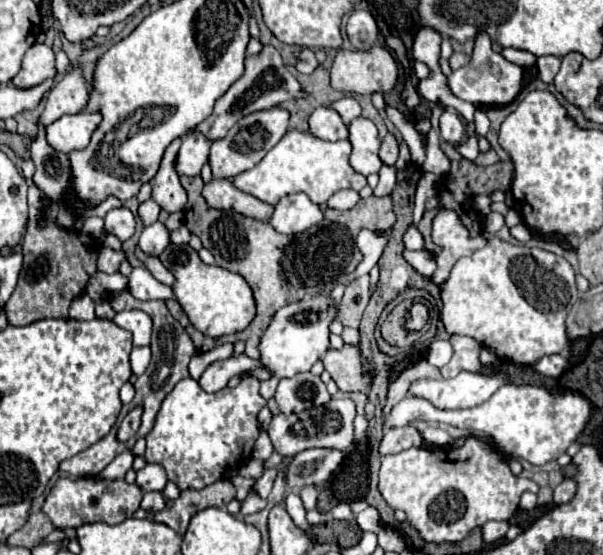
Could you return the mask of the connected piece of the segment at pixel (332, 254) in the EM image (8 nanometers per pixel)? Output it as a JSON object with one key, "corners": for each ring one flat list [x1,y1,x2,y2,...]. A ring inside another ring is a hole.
{"corners":[[181,176,181,184,187,190,187,206,185,206,185,224,191,230,191,234,197,234,203,242,203,248,207,248,213,256,217,266,241,274,247,284,253,290,255,302,257,302,257,316,253,322,231,336,221,338,207,338,207,336,193,336,193,342,199,352,209,352,215,346,223,342,237,342,245,340,247,348,245,354,253,360,259,358,257,344,263,336,263,330,269,326,273,314,291,304,303,300,307,294,313,296,315,292,321,292,321,288,327,282,333,282,335,278,353,272,357,264,363,260,363,254,359,252,355,238,363,228,369,228,373,232,389,232,395,224,395,212,393,212,393,200,389,196,377,198,361,198,351,210,333,210,327,206,323,208,323,220,319,226,309,228,307,236,285,236,279,234,269,222,261,222,249,216,243,216,239,212,225,212,211,208,205,198,201,196,203,180,201,176],[343,252,343,256,339,256]]}

